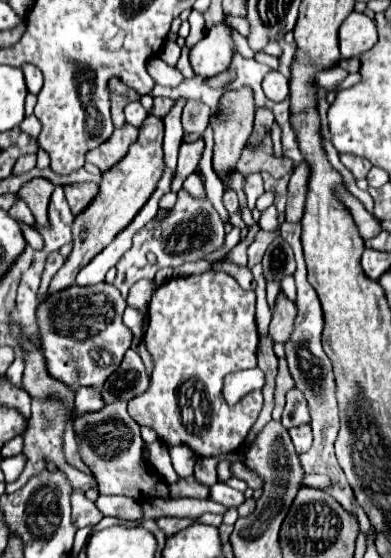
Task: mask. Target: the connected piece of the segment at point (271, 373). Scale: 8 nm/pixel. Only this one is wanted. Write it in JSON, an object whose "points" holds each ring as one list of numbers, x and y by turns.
{"points":[[269,334,261,336,259,344,259,368,265,372,265,386,263,386,263,410,259,414,259,420,255,422,251,434,247,436,247,446,251,444,253,436,257,436,259,428,263,428,271,420,271,410,273,410,273,390,275,390,275,376,277,376,277,356,273,352,273,338]]}

